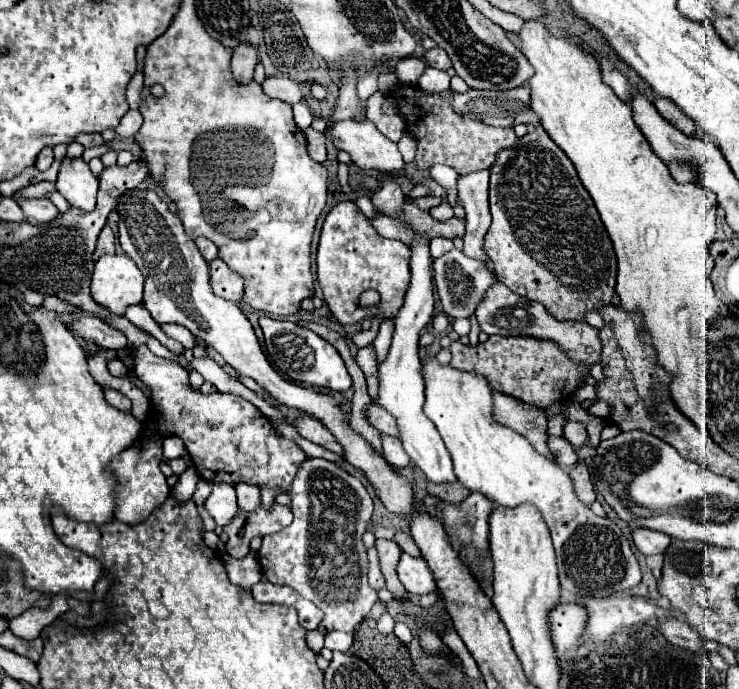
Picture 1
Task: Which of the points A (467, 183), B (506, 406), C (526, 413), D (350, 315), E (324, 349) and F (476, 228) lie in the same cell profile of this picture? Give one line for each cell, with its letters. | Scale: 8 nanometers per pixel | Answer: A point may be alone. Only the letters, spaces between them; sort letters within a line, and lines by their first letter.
A F
B C
D
E

